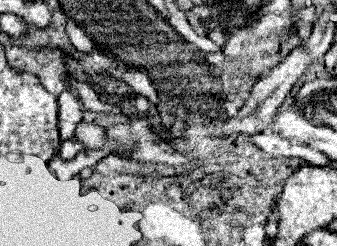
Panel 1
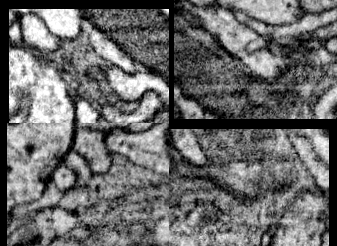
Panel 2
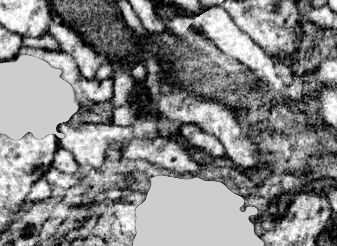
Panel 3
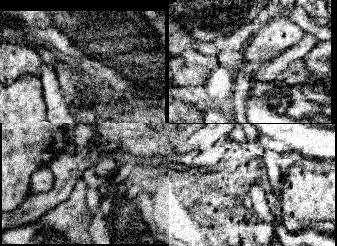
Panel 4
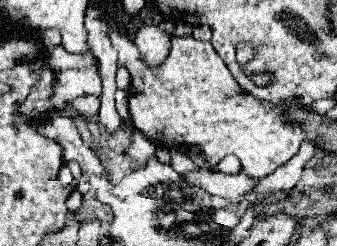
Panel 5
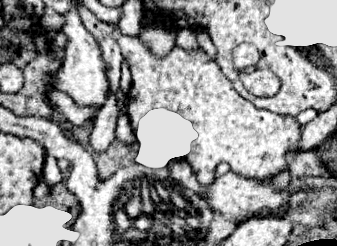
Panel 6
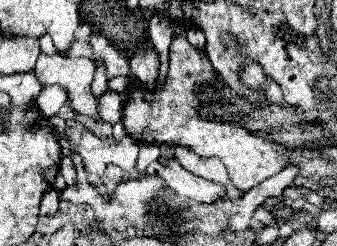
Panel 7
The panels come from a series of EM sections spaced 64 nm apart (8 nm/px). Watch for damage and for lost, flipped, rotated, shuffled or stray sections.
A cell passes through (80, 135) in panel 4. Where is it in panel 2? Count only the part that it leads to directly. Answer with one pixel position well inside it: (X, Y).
(150, 149)

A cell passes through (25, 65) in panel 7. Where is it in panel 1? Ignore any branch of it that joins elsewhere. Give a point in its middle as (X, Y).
(10, 23)

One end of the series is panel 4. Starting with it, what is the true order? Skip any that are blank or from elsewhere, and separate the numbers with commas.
4, 1, 2, 3, 7, 5, 6

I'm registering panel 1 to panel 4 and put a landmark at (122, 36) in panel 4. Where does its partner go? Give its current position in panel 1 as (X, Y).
(131, 30)

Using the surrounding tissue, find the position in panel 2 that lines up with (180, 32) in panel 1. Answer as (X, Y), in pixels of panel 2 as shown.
(198, 27)

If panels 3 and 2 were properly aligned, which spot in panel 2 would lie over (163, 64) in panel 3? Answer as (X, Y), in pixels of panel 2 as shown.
(188, 72)

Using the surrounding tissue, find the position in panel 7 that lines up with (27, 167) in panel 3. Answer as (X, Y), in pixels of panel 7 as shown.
(35, 177)

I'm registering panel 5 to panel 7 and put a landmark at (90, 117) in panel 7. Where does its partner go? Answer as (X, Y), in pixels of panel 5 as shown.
(100, 111)

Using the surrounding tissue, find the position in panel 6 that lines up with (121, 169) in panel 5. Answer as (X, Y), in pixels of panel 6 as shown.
(110, 167)

